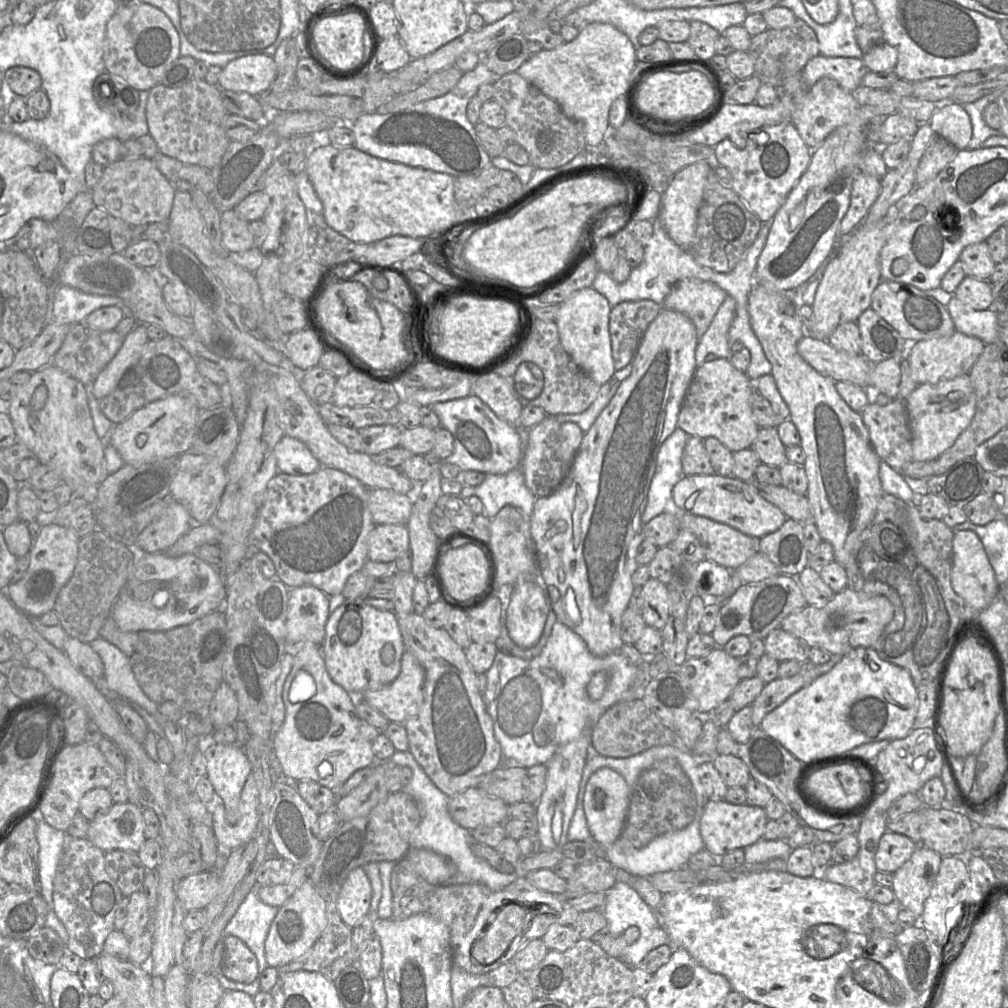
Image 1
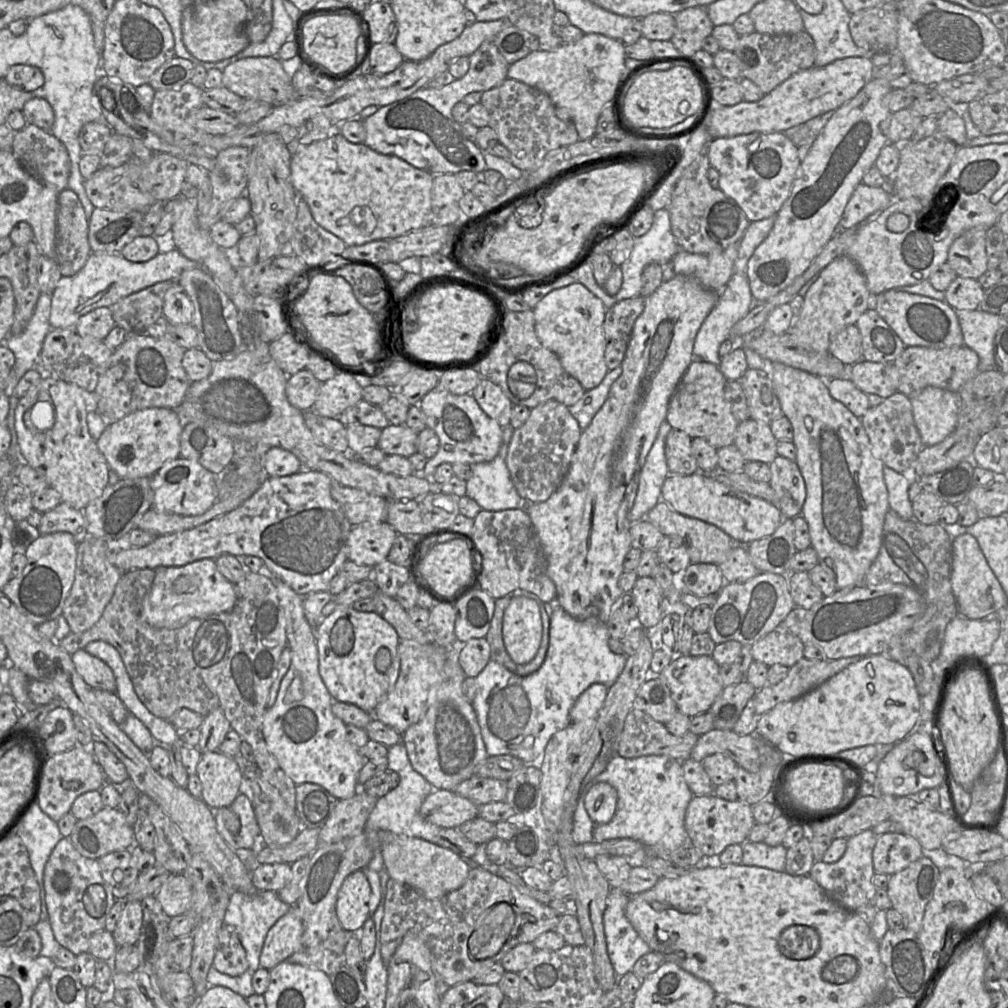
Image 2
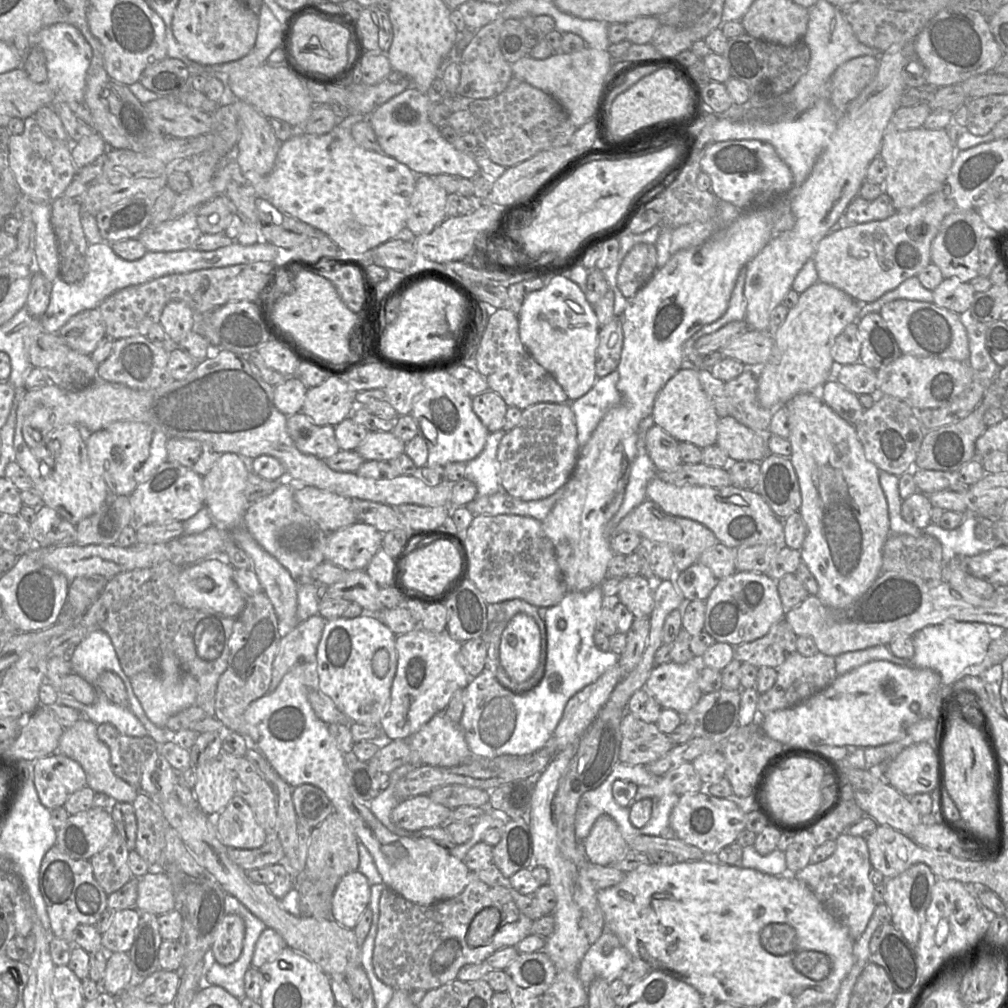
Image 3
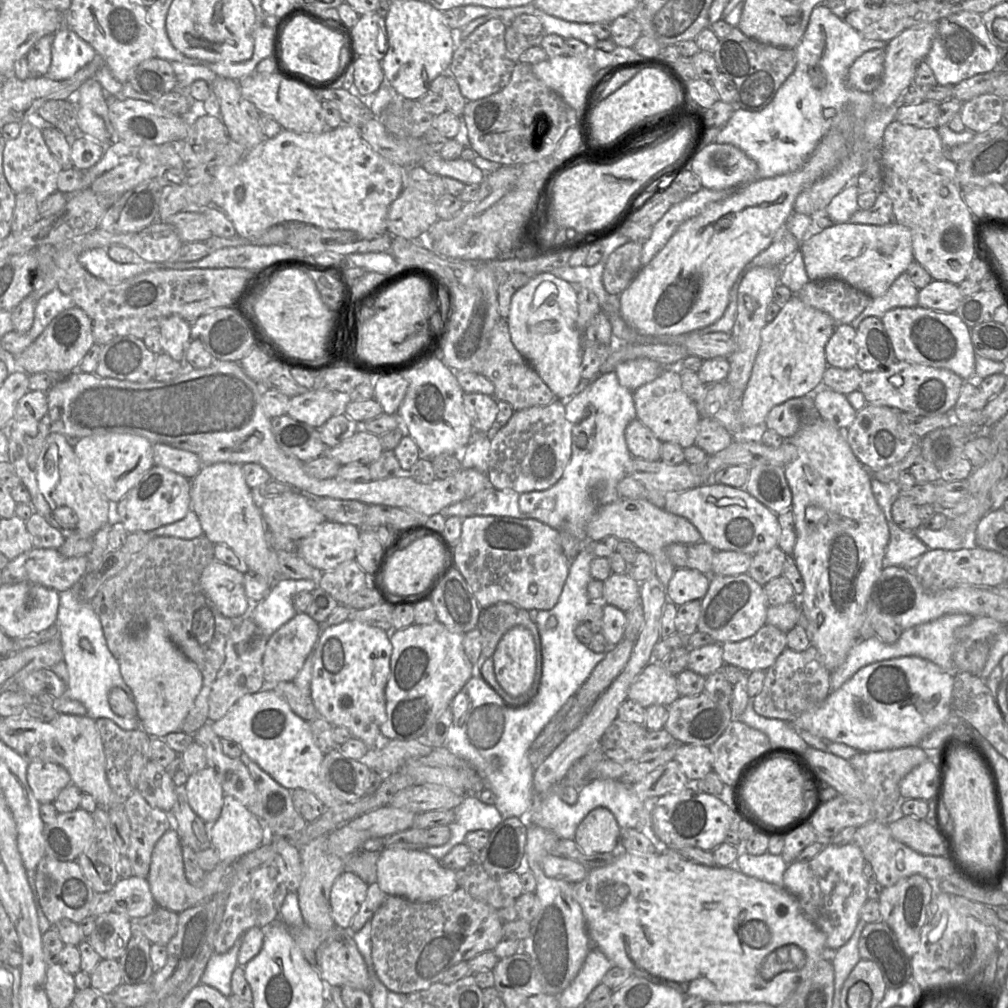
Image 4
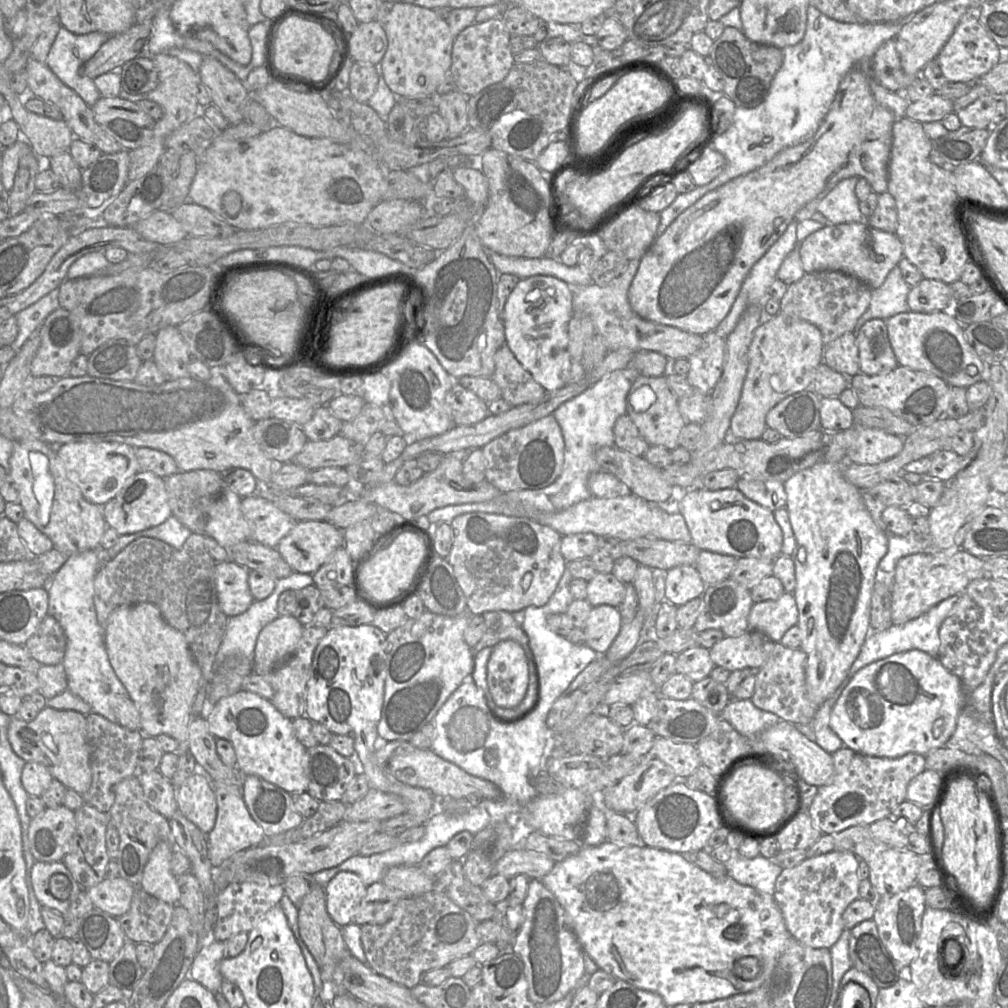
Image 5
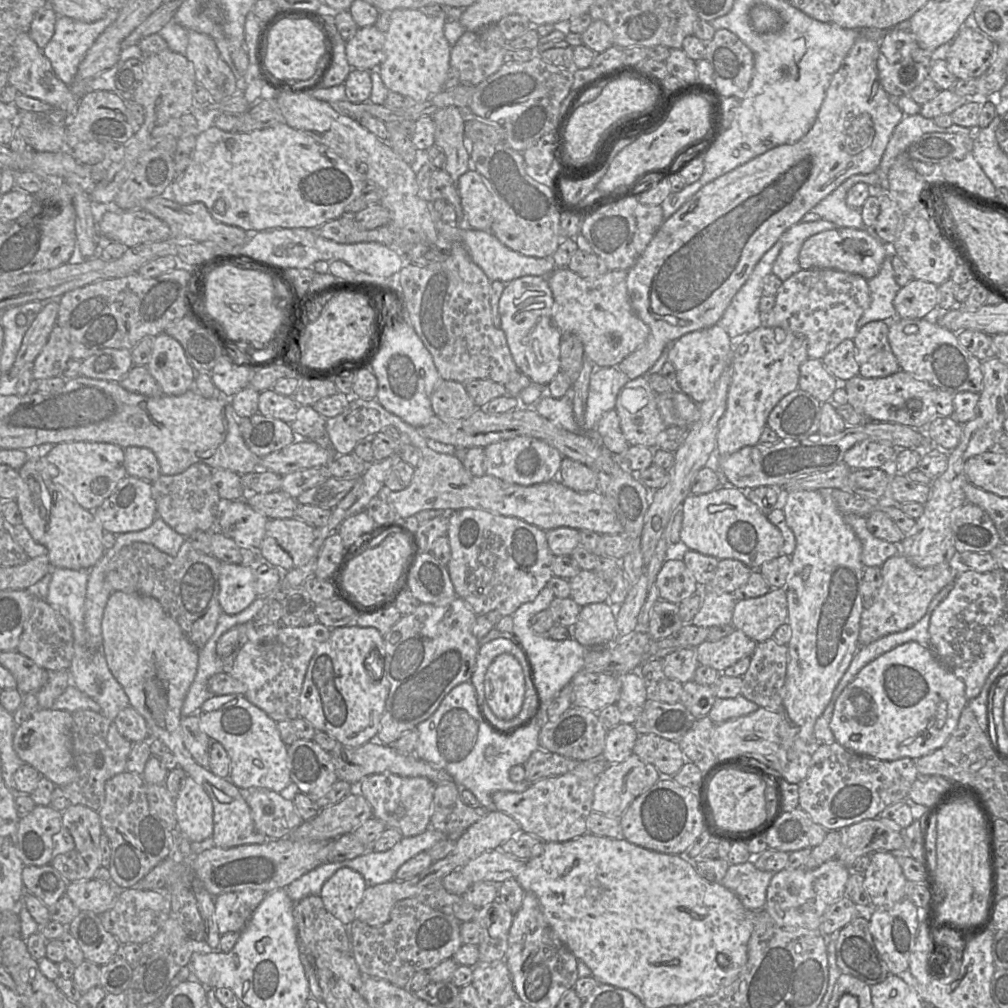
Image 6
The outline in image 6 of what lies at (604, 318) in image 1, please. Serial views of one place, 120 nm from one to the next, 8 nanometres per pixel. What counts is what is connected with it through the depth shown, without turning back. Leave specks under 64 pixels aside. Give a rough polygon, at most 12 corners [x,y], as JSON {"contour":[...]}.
{"contour":[[546,277],[506,283],[501,329],[520,372],[548,386],[563,333]]}

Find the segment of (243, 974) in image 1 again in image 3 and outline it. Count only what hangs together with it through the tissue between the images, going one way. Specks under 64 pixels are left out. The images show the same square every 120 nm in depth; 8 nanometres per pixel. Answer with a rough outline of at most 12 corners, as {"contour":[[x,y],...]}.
{"contour":[[221,919],[210,951],[221,965],[241,955],[245,924]]}

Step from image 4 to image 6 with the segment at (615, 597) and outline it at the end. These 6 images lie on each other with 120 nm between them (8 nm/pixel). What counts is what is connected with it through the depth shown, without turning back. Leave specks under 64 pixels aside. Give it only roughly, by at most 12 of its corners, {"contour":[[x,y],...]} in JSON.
{"contour":[[594,571],[569,579],[581,607],[609,601],[610,584]]}

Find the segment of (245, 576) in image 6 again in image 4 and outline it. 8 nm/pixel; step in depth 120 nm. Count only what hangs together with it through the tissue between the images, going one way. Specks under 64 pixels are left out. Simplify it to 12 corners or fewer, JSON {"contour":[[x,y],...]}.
{"contour":[[216,559],[200,585],[217,610],[234,621],[253,606],[244,574]]}

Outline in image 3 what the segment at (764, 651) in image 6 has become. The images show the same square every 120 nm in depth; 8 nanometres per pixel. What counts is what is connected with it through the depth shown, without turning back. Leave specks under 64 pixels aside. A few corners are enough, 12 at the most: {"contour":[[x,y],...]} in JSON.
{"contour":[[793,652],[758,715],[794,707],[837,677],[835,657]]}

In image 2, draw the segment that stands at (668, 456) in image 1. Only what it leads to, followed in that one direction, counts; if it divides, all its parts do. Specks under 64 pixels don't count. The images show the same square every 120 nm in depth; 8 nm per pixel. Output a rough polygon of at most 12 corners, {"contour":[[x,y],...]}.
{"contour":[[664,421],[641,470],[633,524],[661,501],[670,474],[665,442],[672,426]]}

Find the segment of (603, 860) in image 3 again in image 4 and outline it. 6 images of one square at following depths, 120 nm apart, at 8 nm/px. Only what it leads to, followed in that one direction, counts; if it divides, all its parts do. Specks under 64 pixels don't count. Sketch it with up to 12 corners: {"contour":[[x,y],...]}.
{"contour":[[597,807],[573,839],[586,854],[619,848],[612,812]]}

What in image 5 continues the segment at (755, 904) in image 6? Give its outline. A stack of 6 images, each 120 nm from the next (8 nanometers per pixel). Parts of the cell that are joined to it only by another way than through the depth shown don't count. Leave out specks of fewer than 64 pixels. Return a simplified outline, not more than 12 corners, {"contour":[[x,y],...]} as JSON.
{"contour":[[761,855],[732,856],[727,874],[738,884],[774,895],[782,868]]}

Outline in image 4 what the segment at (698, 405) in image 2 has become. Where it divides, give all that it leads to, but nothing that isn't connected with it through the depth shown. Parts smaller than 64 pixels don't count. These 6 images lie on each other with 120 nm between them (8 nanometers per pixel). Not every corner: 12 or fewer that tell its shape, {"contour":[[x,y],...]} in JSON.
{"contour":[[679,373],[637,388],[637,419],[660,441],[695,445],[701,416]]}

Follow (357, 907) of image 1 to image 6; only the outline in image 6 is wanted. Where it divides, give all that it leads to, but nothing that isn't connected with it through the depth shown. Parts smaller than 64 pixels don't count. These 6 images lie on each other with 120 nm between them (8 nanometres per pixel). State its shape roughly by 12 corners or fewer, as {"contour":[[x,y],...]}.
{"contour":[[344,867],[324,883],[326,910],[346,925],[366,887],[359,872]]}

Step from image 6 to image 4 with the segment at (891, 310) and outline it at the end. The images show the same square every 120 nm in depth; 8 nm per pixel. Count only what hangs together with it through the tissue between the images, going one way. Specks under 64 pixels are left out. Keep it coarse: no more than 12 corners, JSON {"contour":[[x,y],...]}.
{"contour":[[902,273],[851,325],[882,318],[899,307],[917,307],[919,289]]}

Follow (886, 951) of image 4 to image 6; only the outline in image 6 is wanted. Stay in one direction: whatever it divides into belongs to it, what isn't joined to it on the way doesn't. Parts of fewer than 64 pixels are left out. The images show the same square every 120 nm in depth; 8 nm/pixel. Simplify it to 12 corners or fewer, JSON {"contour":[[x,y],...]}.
{"contour":[[858,917],[835,935],[836,962],[869,986],[890,974]]}

